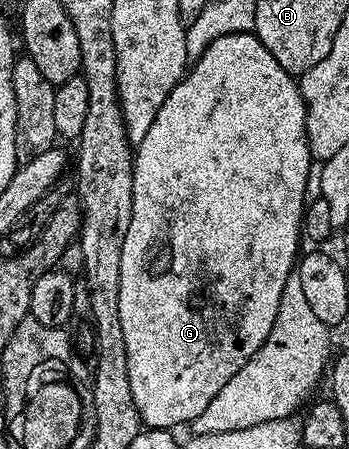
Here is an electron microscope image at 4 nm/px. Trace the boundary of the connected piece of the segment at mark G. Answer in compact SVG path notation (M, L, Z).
M233 32L231 35L217 37L199 59L190 64L189 70L183 76L181 82L175 86L173 93L165 97L165 105L157 109L157 117L153 117L153 125L149 125L149 133L134 148L135 172L133 173L133 217L129 221L129 233L125 233L125 245L121 245L121 309L119 310L119 324L121 333L125 333L125 357L129 357L129 390L133 393L133 405L137 405L137 413L140 420L151 429L176 429L182 425L191 424L201 412L209 409L209 401L221 393L221 389L261 349L261 345L269 337L269 329L273 329L273 321L277 321L277 309L281 305L281 293L285 293L285 281L296 270L297 260L300 258L299 243L301 244L301 232L303 229L303 208L305 206L305 181L309 181L309 173L313 170L311 150L307 144L307 130L305 129L305 101L299 92L298 82L287 72L277 65L277 57L265 49L265 45L254 33Z

